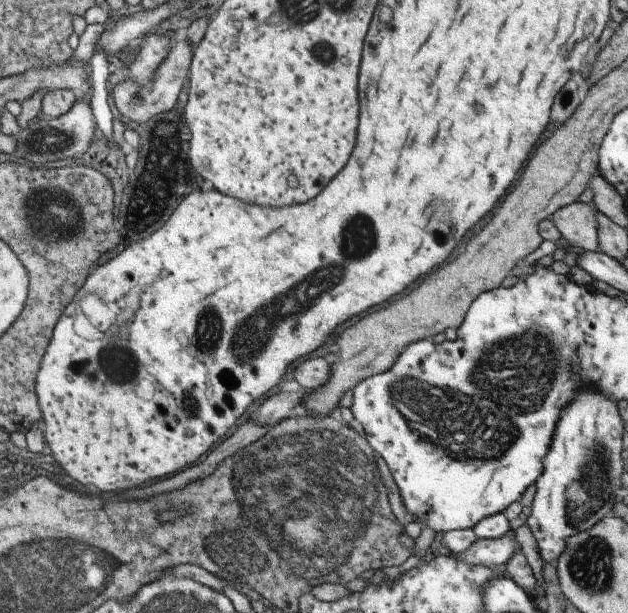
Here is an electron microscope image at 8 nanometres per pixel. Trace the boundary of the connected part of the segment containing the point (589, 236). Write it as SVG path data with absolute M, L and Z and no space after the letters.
M572 202L565 205L552 215L551 219L560 231L560 235L572 247L596 252L599 251L598 241L598 209L596 203Z

